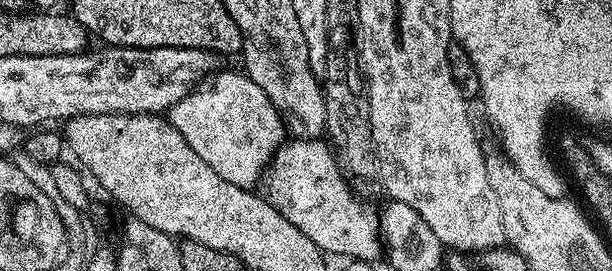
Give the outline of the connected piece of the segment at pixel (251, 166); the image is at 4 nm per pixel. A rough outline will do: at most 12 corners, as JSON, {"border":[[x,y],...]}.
{"border":[[244,71],[167,119],[219,178],[252,189],[287,133]]}

